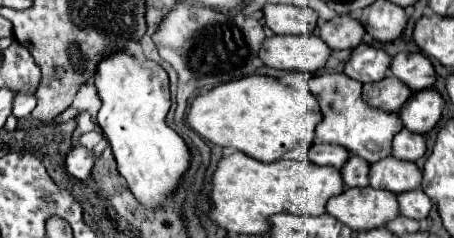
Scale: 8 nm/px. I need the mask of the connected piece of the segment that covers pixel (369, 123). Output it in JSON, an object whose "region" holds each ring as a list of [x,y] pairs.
{"region":[[[317,74],[307,82],[307,86],[323,112],[323,120],[315,130],[315,142],[339,144],[351,154],[365,158],[369,164],[391,154],[391,140],[403,128],[403,122],[397,114],[367,106],[361,98],[361,82],[349,78],[347,74]]]}

